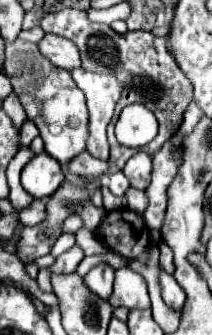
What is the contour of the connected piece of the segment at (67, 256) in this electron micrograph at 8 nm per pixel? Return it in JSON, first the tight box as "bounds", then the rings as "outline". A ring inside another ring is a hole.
{"bounds":[49,247,85,275],"outline":[[[71,247],[69,251],[65,251],[63,255],[59,255],[55,259],[55,263],[49,267],[49,273],[51,275],[69,275],[69,273],[73,273],[77,269],[77,265],[79,265],[79,261],[83,257],[85,255],[83,255],[83,251],[79,247]]]}

